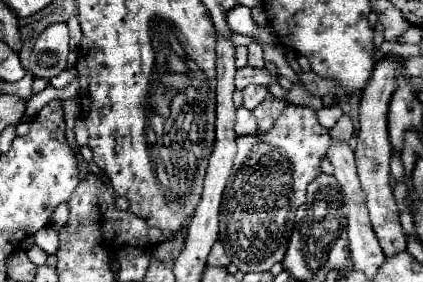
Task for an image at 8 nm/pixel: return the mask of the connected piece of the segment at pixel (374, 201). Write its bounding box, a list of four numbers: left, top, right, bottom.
[355,55,407,255]

